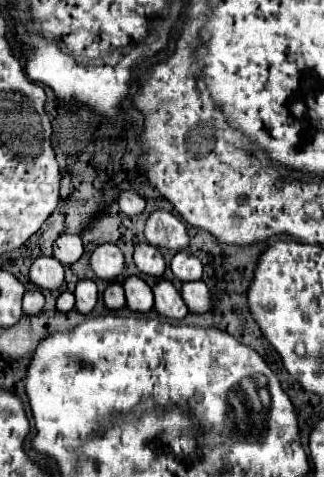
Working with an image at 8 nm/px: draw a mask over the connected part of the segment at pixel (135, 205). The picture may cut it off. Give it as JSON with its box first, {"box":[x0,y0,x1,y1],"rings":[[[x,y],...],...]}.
{"box":[118,193,146,217],"rings":[[[122,193],[120,199],[118,199],[118,205],[120,205],[120,209],[122,209],[126,215],[130,215],[130,217],[140,215],[140,213],[144,211],[144,207],[146,207],[144,199],[142,199],[140,195],[136,195],[136,193]]]}

